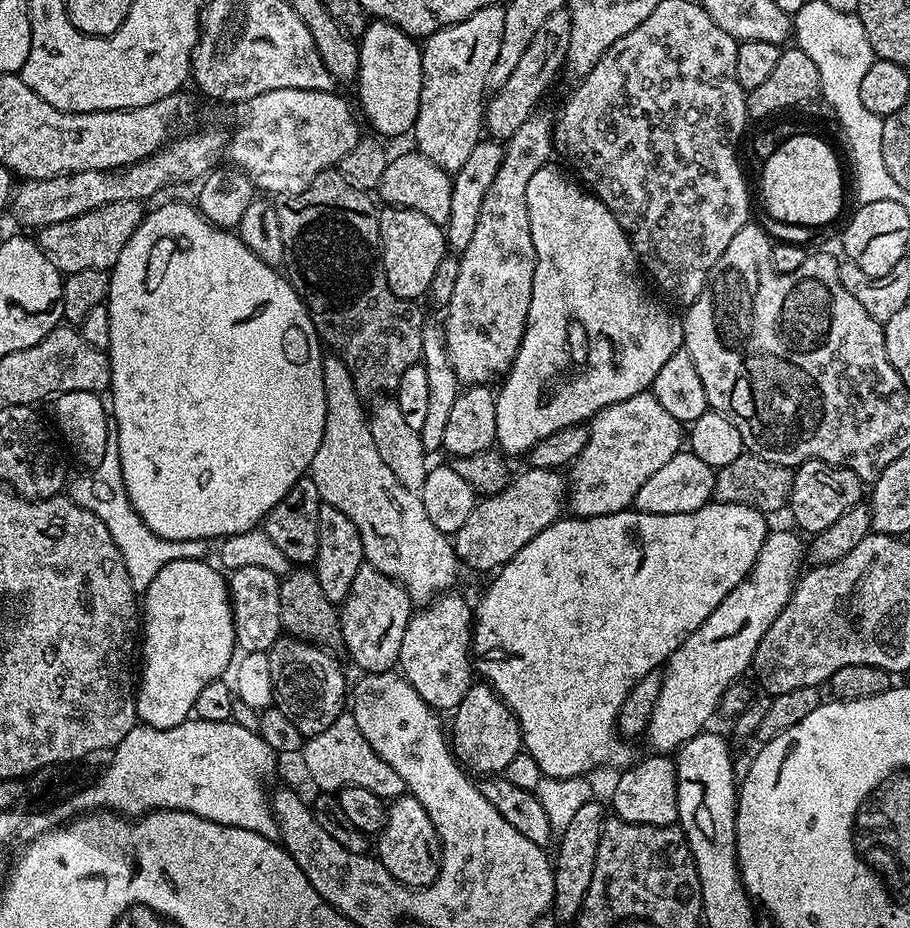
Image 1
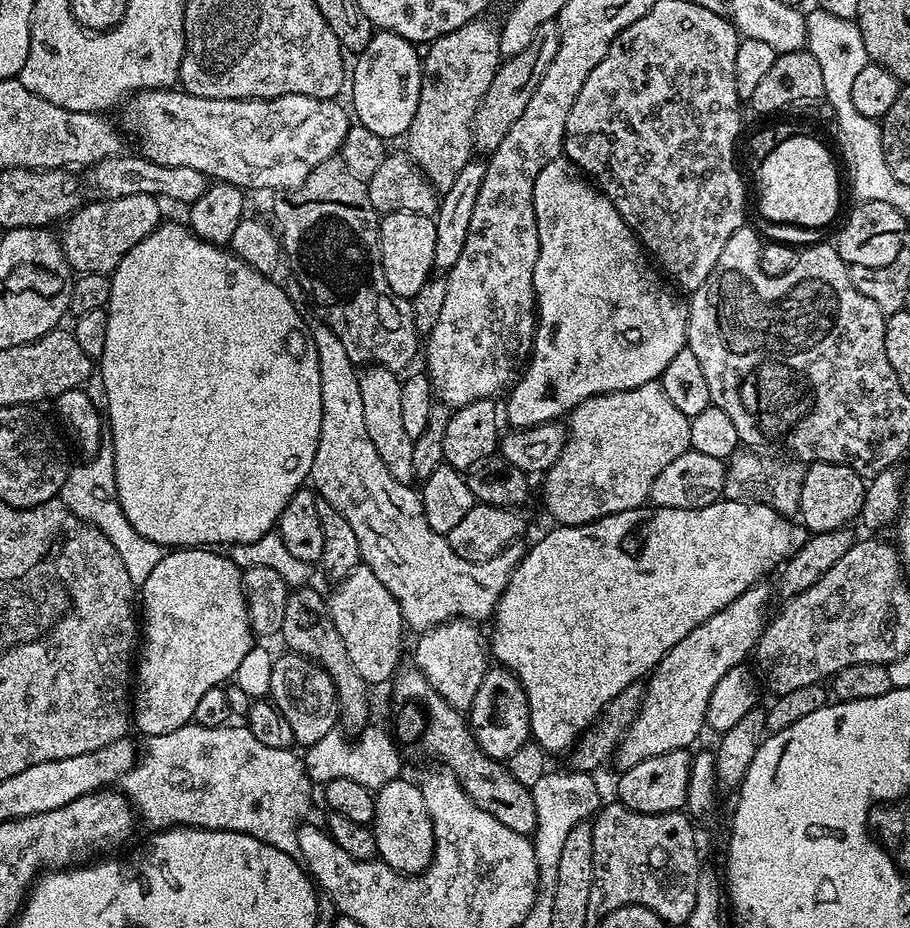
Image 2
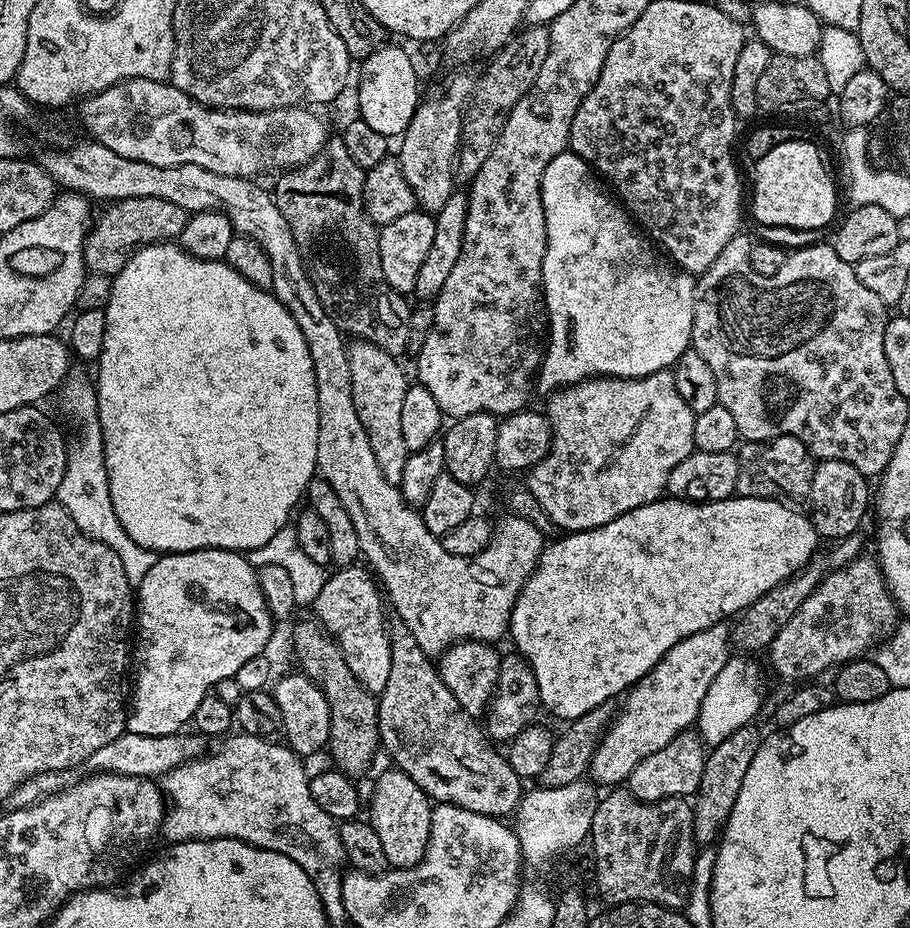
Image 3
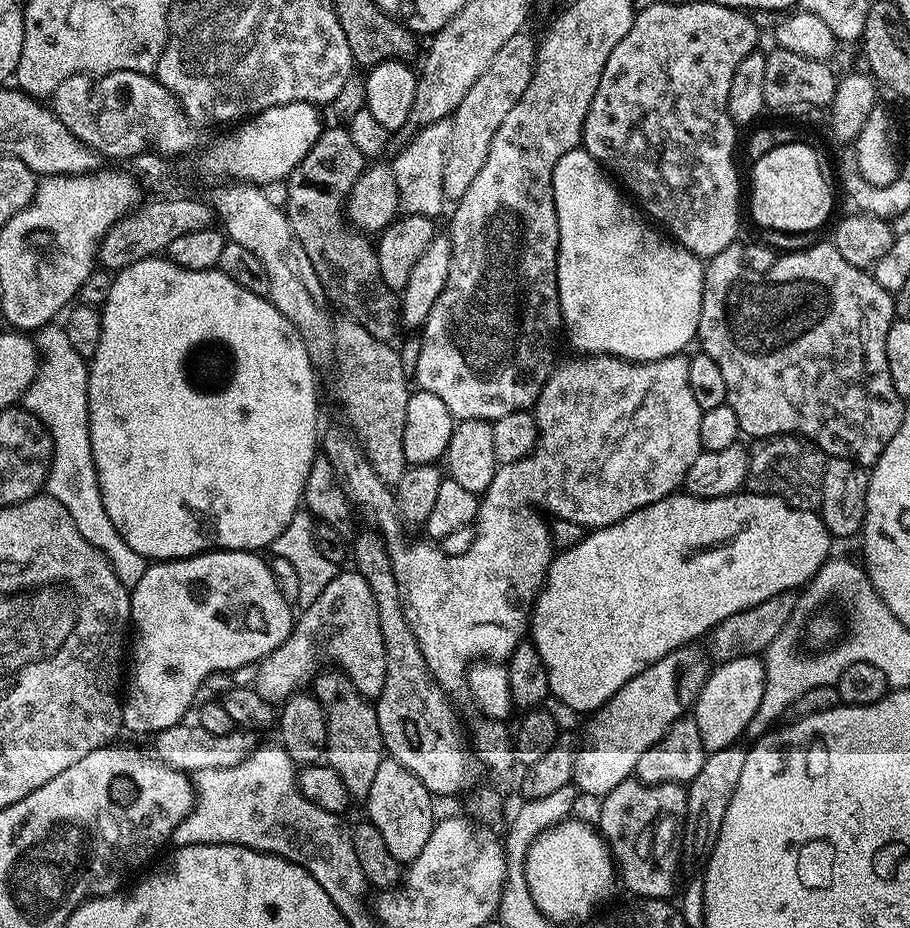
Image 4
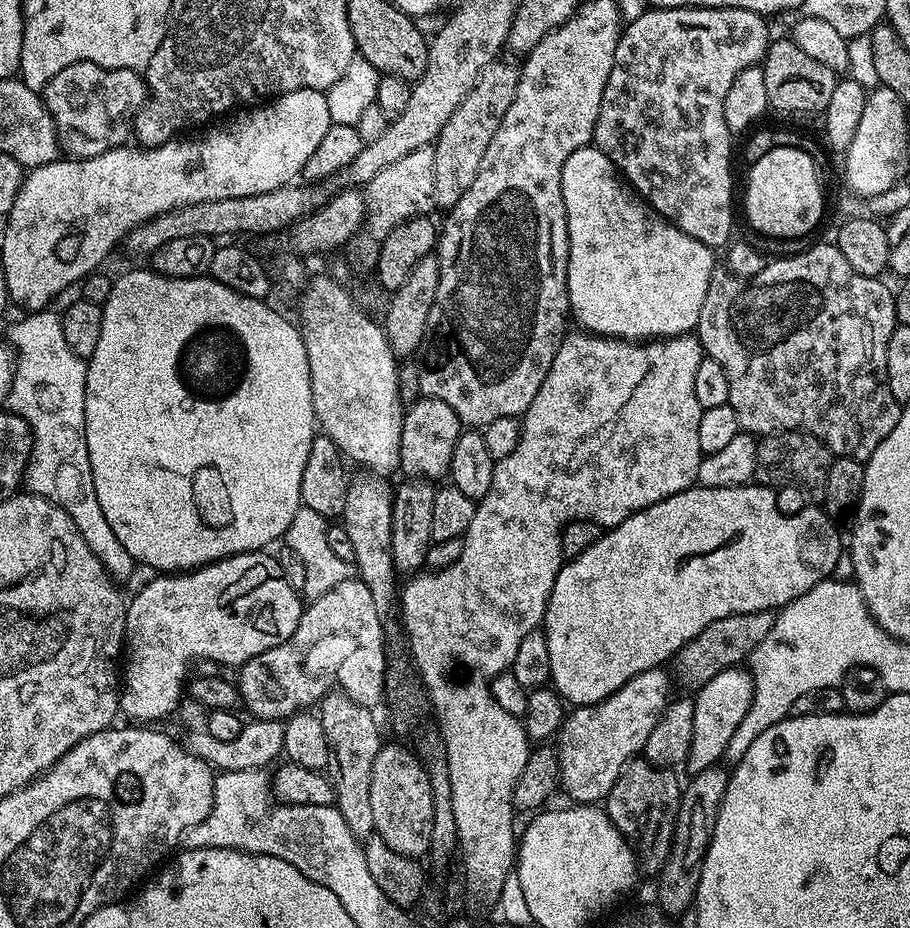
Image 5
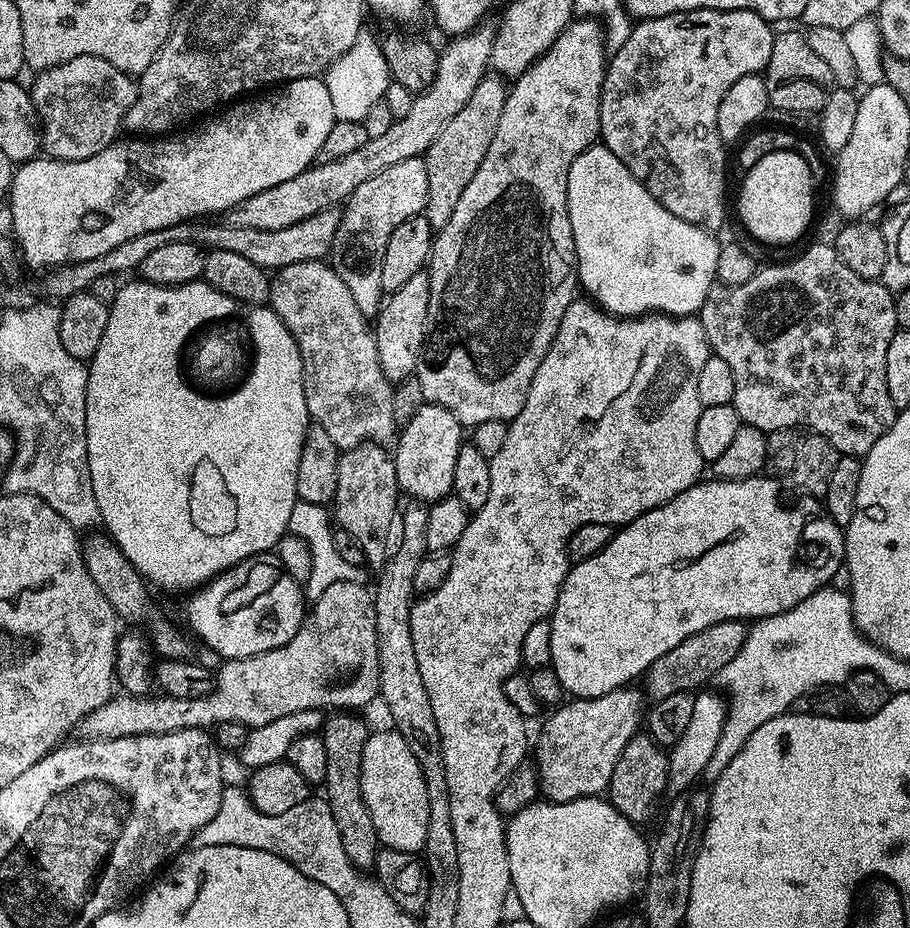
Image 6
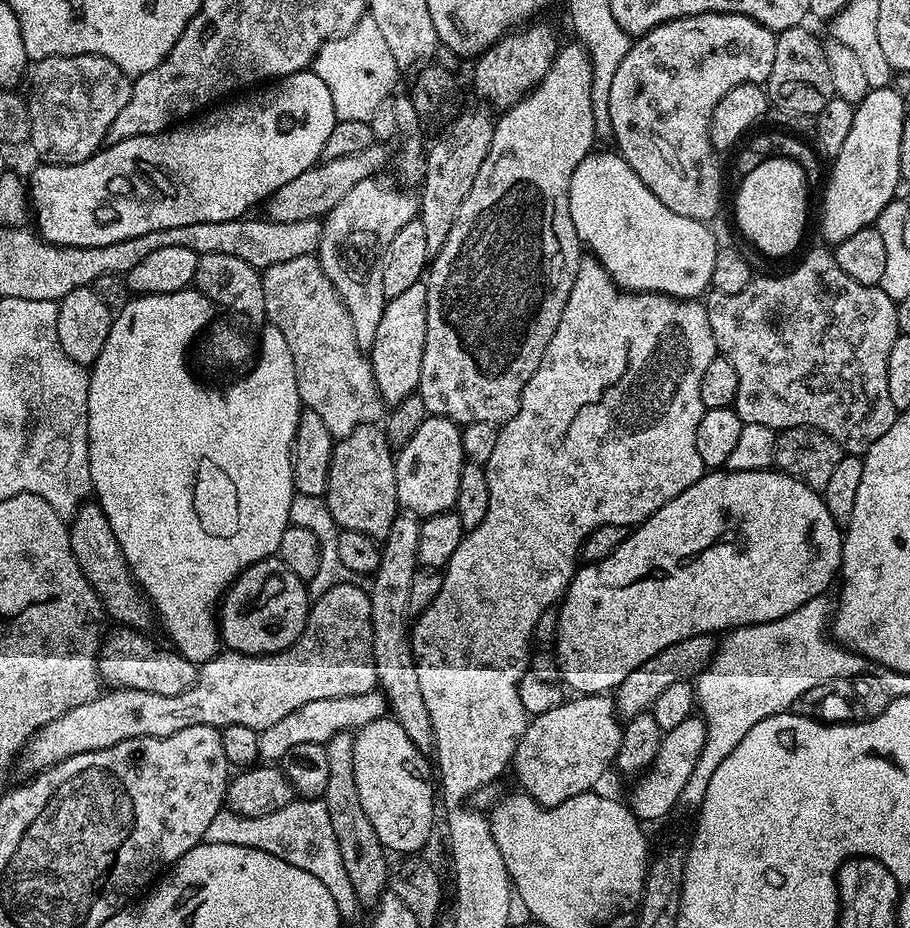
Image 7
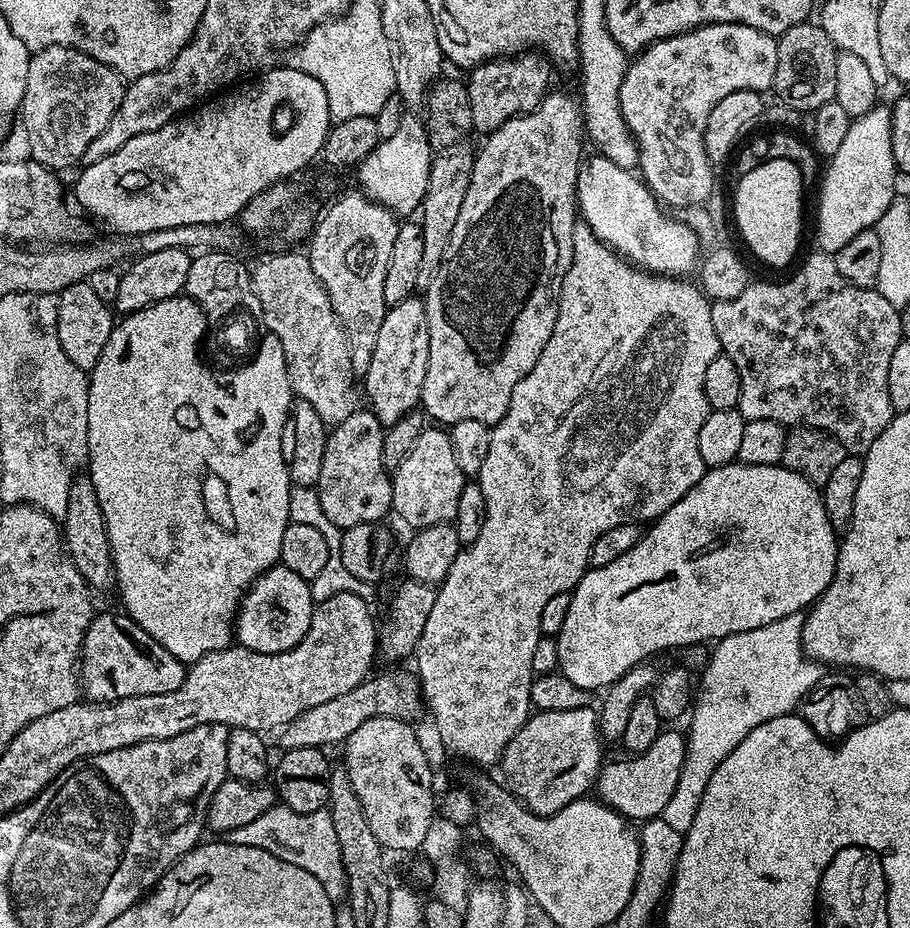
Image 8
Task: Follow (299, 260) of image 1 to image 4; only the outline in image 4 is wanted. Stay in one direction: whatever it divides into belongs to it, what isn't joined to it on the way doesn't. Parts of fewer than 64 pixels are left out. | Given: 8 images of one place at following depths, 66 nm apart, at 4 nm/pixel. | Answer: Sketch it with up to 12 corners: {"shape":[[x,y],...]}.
{"shape":[[325,127],[282,207],[329,297],[391,341],[400,298],[346,222],[366,157]]}

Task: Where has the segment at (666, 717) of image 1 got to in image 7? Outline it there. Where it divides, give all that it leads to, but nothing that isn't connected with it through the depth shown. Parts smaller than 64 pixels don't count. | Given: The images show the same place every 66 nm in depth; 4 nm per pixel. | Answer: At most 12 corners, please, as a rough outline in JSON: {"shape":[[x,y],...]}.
{"shape":[[611,695],[531,717],[510,768],[544,808],[597,787],[623,733]]}

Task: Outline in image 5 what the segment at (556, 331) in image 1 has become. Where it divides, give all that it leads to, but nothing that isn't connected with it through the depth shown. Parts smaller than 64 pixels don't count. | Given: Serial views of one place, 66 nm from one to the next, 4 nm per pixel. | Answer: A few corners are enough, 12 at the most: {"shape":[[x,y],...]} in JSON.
{"shape":[[595,146],[562,166],[581,329],[691,333],[713,249]]}

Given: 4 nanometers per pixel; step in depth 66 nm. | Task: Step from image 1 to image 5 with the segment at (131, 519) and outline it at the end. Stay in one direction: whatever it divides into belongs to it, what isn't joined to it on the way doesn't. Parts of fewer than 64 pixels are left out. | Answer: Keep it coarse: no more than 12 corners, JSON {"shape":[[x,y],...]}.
{"shape":[[61,313],[21,315],[6,408],[32,427],[31,495],[70,514],[105,572],[138,565],[90,470],[88,366]]}

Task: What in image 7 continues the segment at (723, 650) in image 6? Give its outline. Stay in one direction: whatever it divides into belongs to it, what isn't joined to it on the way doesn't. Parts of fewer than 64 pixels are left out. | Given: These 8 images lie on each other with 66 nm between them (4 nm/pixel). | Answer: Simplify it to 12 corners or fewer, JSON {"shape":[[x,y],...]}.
{"shape":[[700,631],[628,669],[614,690],[624,722],[674,682],[695,681],[716,656]]}

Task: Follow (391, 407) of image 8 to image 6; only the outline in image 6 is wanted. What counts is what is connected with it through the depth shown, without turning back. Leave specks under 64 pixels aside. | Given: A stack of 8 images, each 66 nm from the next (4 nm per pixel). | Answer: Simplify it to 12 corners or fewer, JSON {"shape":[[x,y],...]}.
{"shape":[[414,274],[374,317],[378,362],[415,377],[428,334],[430,278]]}

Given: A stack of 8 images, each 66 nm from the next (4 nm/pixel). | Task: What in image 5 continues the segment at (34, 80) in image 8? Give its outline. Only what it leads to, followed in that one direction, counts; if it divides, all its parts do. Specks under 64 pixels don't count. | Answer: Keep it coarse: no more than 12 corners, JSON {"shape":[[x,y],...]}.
{"shape":[[74,62],[42,90],[85,160],[129,143],[149,99],[135,68]]}

